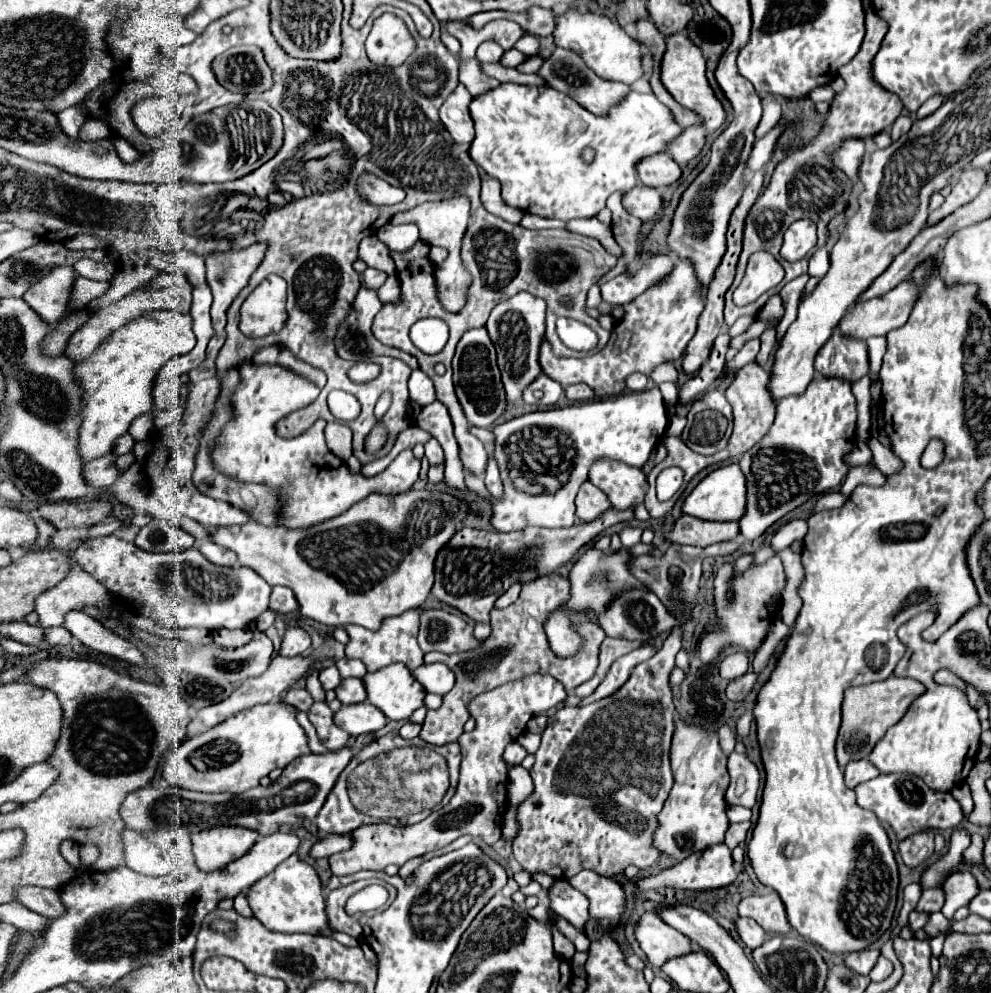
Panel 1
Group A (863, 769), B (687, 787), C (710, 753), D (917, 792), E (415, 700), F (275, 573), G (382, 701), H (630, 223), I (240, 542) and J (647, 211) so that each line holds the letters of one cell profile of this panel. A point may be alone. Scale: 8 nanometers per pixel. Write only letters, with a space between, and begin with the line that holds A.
A
B C
D
E G
F I
H
J

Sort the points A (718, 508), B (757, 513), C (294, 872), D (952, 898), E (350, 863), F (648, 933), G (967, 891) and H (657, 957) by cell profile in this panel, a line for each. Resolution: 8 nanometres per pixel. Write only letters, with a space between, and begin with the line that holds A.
A
B
C
D G
E
F H

